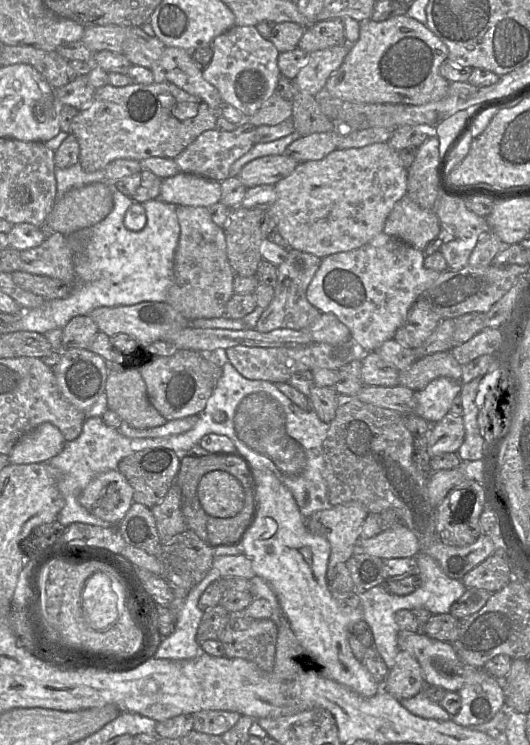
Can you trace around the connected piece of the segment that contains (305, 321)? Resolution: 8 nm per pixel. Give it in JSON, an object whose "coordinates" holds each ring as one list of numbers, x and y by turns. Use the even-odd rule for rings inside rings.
{"coordinates":[[290,248,286,259,277,266,277,281,274,285,274,295,270,304,263,309,255,330,261,333,275,329,304,330,313,324,321,315,306,298,307,288,321,264,321,258]]}

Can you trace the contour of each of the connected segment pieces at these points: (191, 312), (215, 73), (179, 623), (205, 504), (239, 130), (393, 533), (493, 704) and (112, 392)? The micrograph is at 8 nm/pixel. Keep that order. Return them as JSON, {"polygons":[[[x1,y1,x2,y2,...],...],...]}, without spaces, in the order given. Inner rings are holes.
{"polygons":[[[178,206,177,217,180,236,173,260,173,283,168,291,166,303,187,321,222,317,227,302,234,294,233,279,236,276,227,259,224,230,213,222,208,207]],[[234,25,215,37,211,44,213,57,210,64,203,69,203,77,218,89,224,102,231,104,245,117,254,115,275,92,281,75,278,67,280,52,269,39,261,36,256,26]],[[211,567,206,576,190,590,178,614,174,631,161,639,154,659,188,660,202,652,196,640,203,615,198,601,209,584,220,578,218,571]],[[212,471,199,481,197,497,206,514,217,518,236,516,244,506,240,482,225,471]],[[244,120,232,131,207,130,200,134,176,158,179,171,222,182,229,177,232,164,254,146,256,127]],[[406,526,381,531,372,538,359,540,357,550,381,558,416,557,420,551,420,542]],[[485,670,477,671,473,675,473,682,464,685,458,694,461,707,451,719,464,727,486,723,498,711,505,709,502,681]],[[109,363,105,392,108,409,136,429,164,425,167,420,150,404,146,385,138,369,124,369]]]}

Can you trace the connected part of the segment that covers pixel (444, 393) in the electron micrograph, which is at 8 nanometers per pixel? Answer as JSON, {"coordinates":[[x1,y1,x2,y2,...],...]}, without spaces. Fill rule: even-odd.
{"coordinates":[[448,377,432,380,424,389,415,391,414,413,430,424,440,421,448,412,454,398,460,394,461,381]]}

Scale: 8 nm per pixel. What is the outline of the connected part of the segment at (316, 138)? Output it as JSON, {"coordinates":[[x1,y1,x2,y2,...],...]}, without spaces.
{"coordinates":[[338,131,301,136,285,149,284,155,298,163,321,160,338,148,339,136]]}

